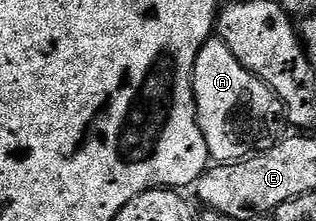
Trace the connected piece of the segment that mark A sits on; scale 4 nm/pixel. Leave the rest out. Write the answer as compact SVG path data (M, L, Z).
M217 35L212 36L205 47L201 47L201 55L197 55L193 87L201 135L205 135L207 152L215 163L234 163L252 156L263 132L274 127L275 116L278 118L281 113L270 87L260 77L241 67L241 63L237 63L237 55L233 55Z

